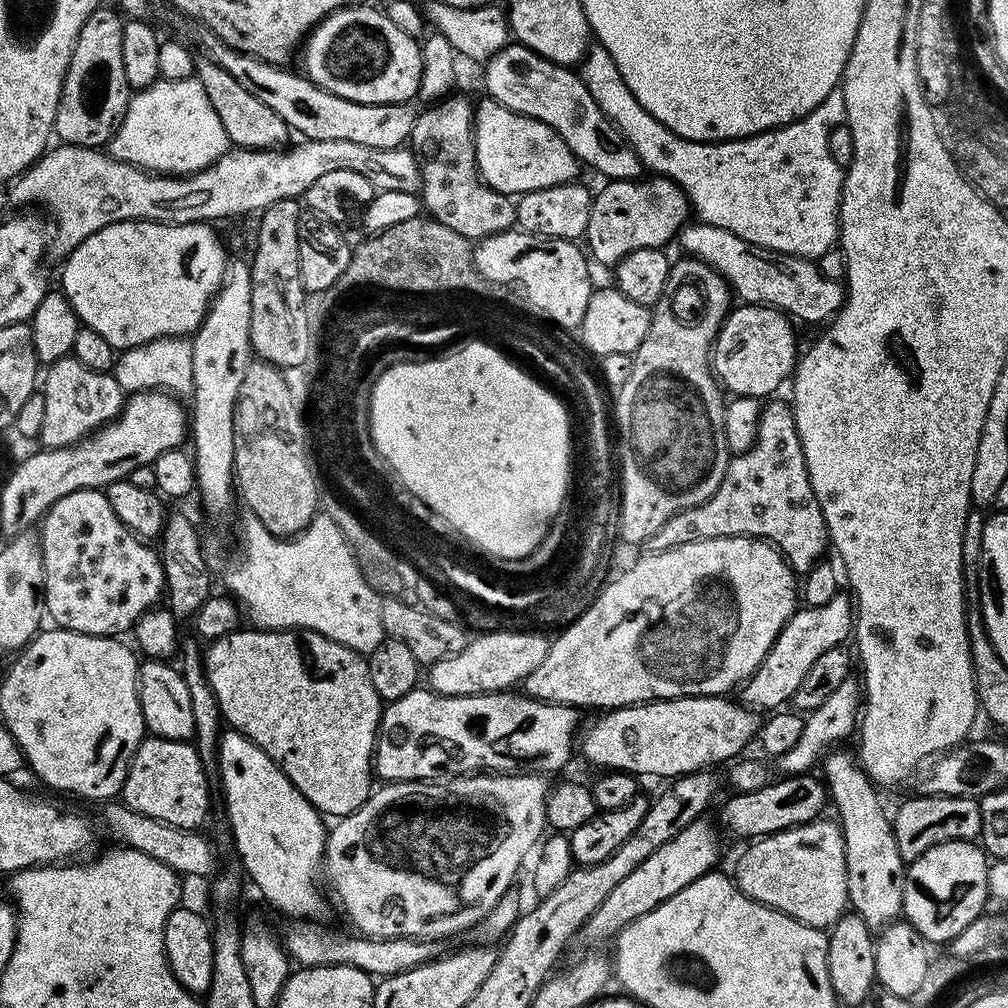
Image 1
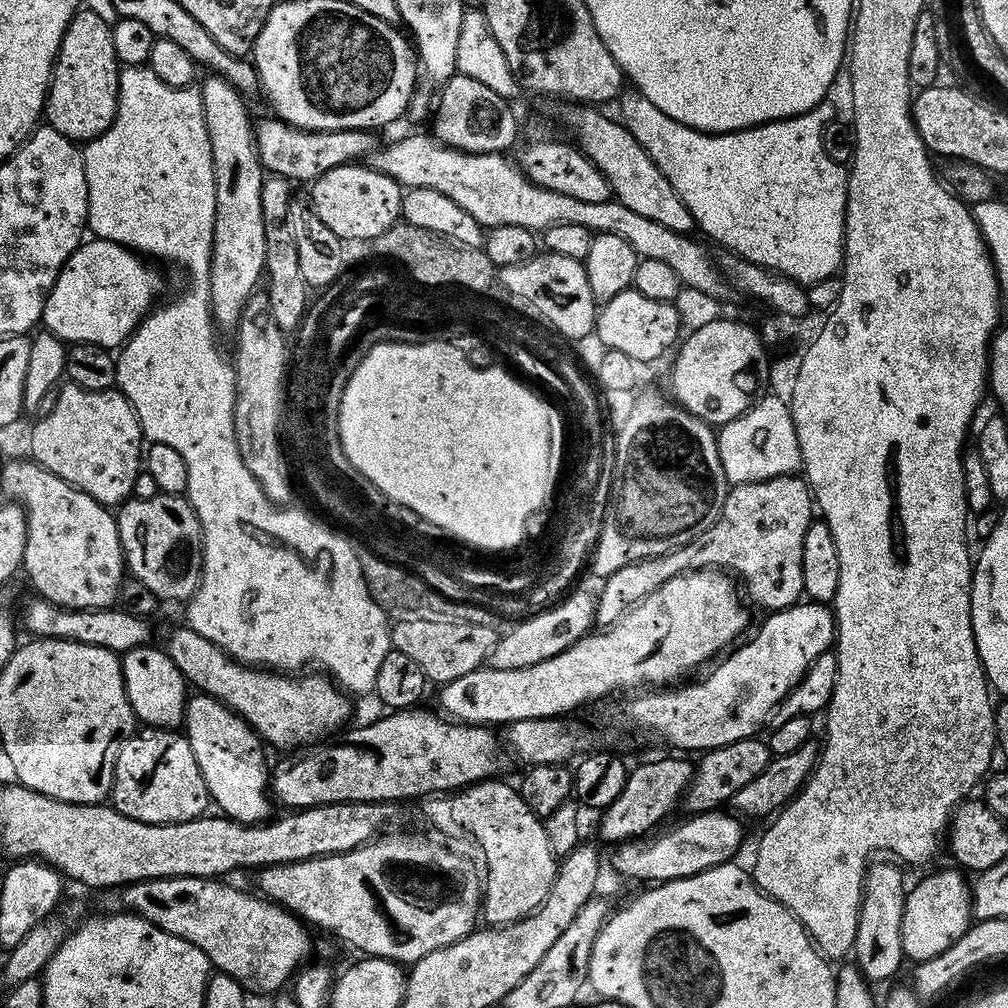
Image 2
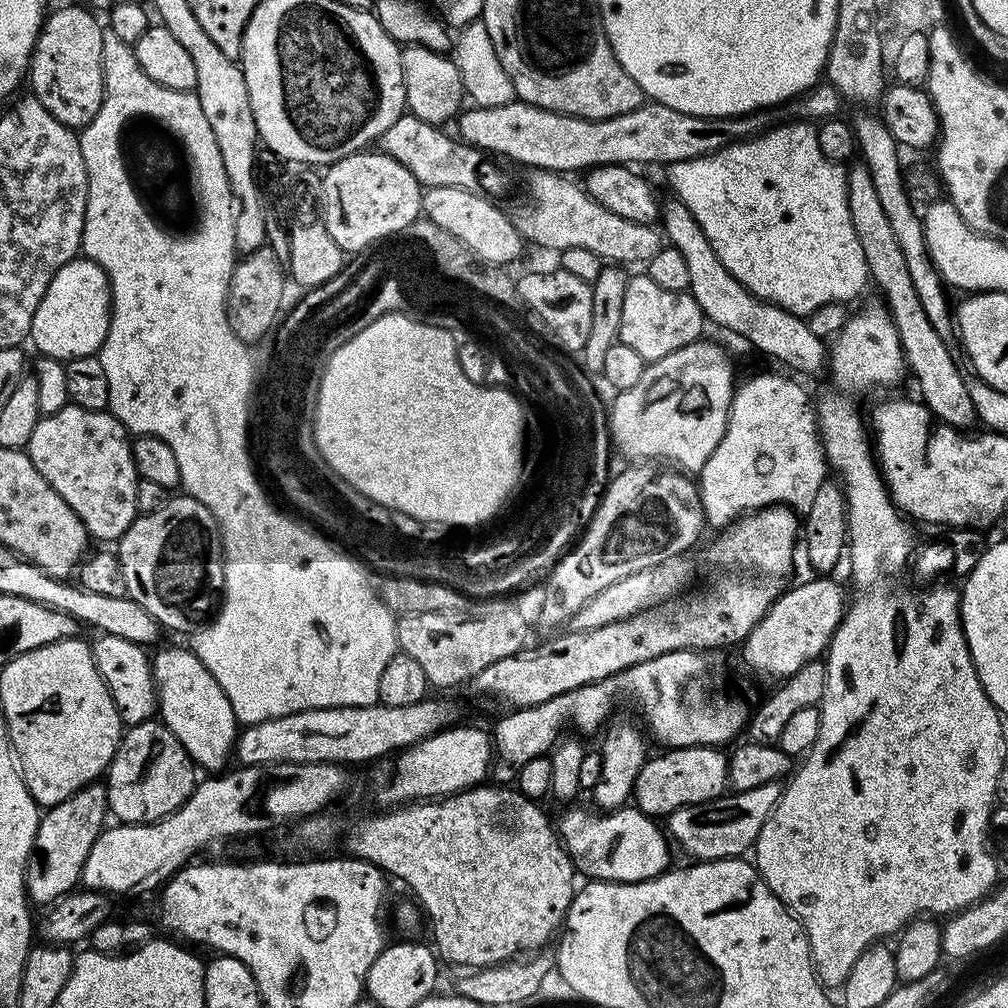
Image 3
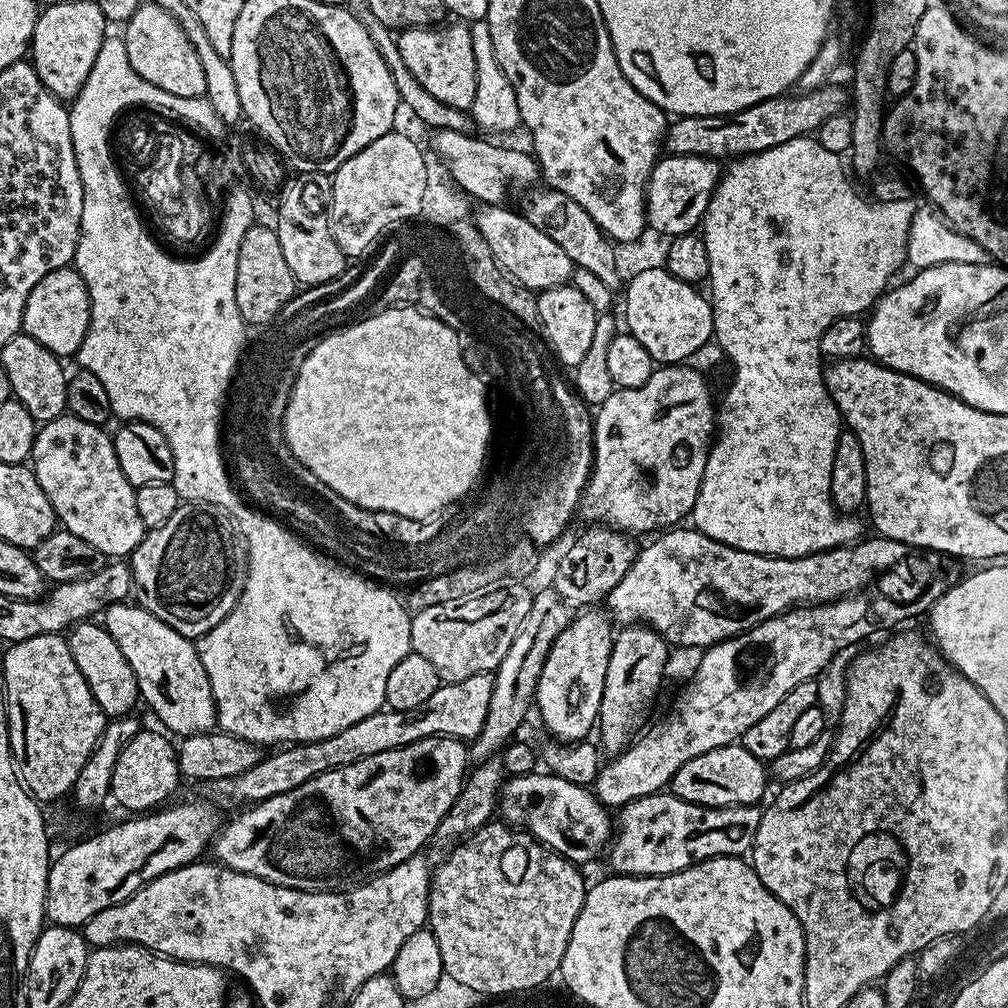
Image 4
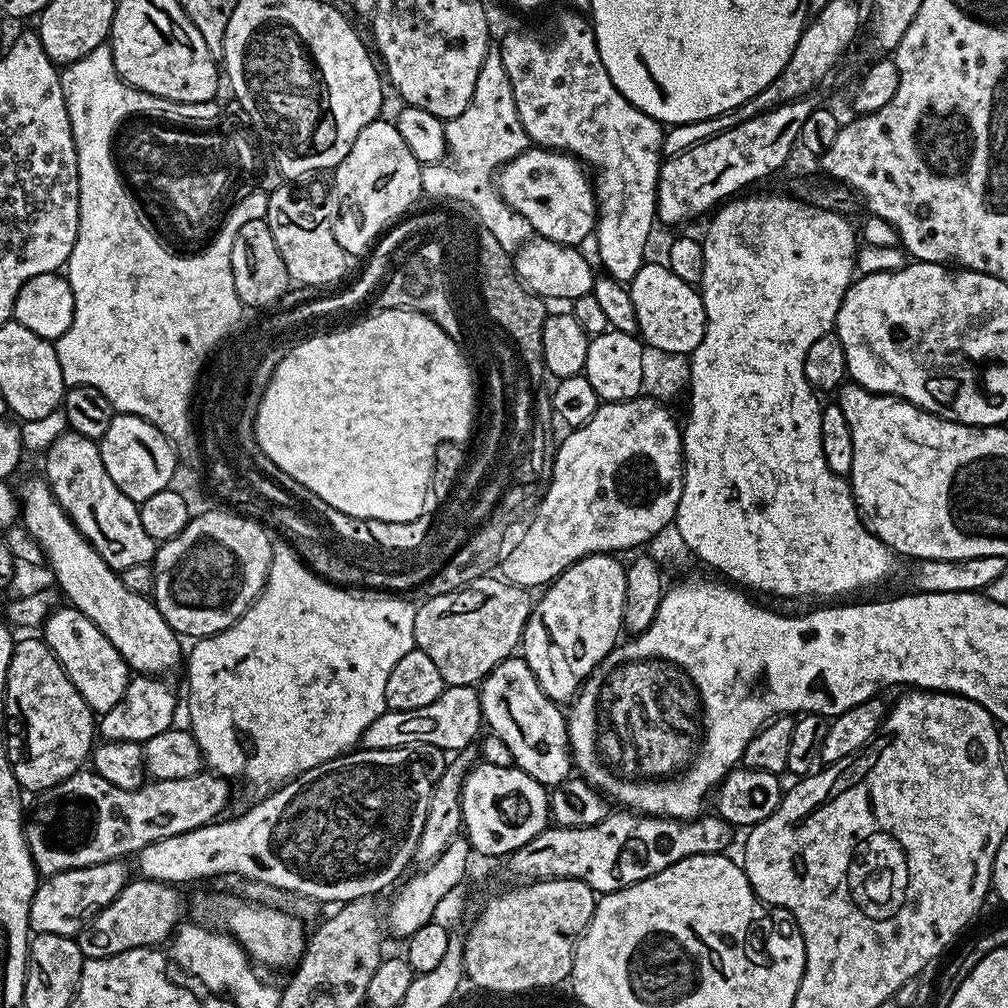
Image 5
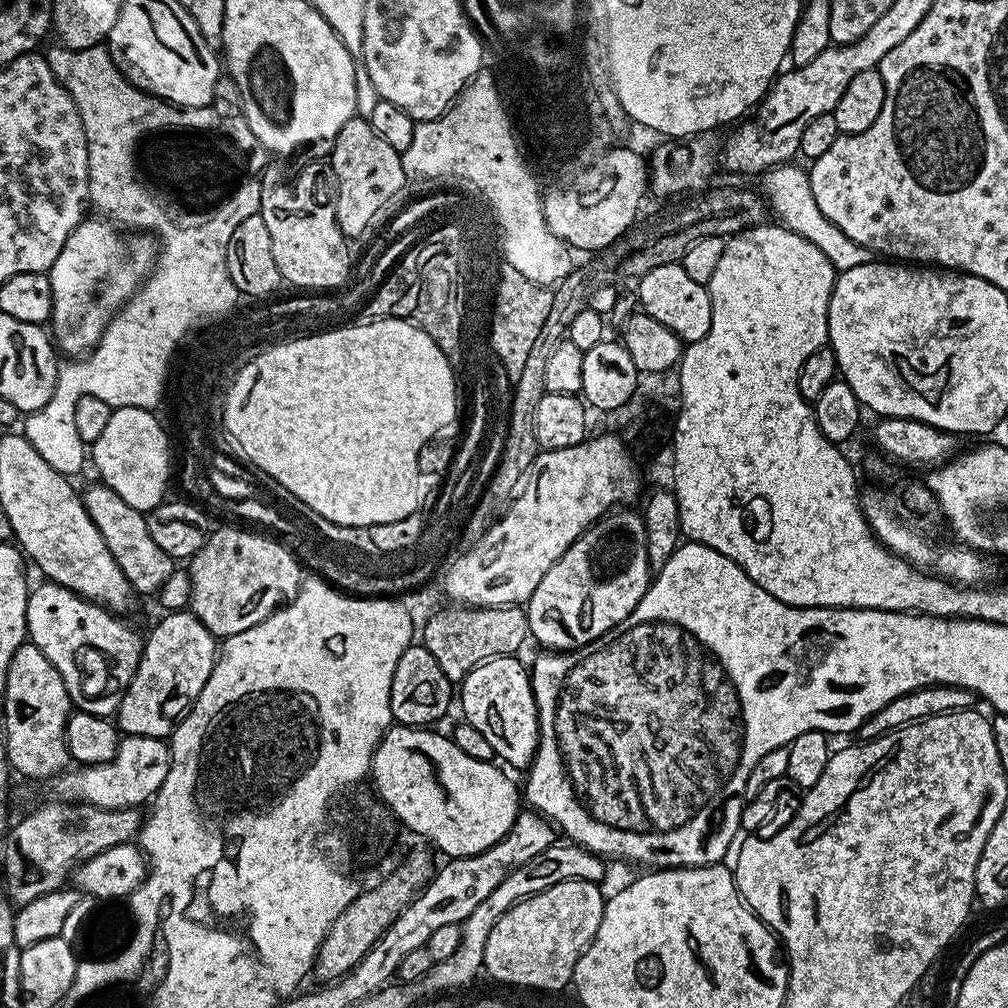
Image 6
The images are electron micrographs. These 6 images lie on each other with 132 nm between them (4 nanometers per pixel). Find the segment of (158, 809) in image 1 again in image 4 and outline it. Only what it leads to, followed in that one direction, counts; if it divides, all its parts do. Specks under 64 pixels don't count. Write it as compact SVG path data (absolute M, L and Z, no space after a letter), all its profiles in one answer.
M140 731L130 742L126 742L122 754L118 754L111 799L129 808L129 813L147 814L167 805L173 799L171 796L175 794L176 787L182 783L180 767L176 761L177 745L171 744L167 740L169 737L163 731L160 732Z

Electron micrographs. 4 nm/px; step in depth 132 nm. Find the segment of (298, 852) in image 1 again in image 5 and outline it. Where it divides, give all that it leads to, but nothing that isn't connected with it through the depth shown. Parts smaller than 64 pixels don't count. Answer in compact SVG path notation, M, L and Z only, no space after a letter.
M36 476L22 481L20 488L18 484L18 512L24 529L40 543L47 567L52 567L56 575L59 591L68 595L67 603L71 607L86 614L86 618L90 618L90 622L110 638L133 673L149 676L168 674L164 672L170 671L179 660L181 663L181 637L168 625L166 618L162 618L149 597L134 594L134 590L124 585L121 573L104 561L102 554L94 550L92 543L62 510L48 481Z

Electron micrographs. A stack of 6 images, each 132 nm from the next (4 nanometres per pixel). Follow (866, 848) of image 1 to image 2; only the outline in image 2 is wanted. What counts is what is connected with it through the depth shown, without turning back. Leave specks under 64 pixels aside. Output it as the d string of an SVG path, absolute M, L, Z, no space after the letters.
M876 858L869 863L864 873L864 897L860 899L854 963L869 982L890 979L899 970L900 963L905 963L906 960L902 950L902 914L906 883L904 884L904 876L899 867L901 865L891 859Z

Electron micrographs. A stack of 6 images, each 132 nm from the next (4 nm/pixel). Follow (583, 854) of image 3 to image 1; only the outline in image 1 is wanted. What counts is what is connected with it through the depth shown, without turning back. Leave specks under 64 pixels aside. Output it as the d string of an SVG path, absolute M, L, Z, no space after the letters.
M799 773L799 774L790 774L786 777L780 778L784 780L780 780L776 782L776 780L769 782L766 787L759 788L756 791L750 791L750 792L742 792L742 793L735 793L734 795L730 796L730 799L728 799L721 812L720 812L720 822L719 825L723 828L723 826L732 834L736 836L740 836L742 838L746 838L745 840L750 840L753 838L759 838L762 836L769 836L776 832L784 832L788 828L797 828L798 825L802 824L809 824L810 821L817 820L823 815L825 812L823 812L824 808L827 809L828 806L828 795L827 795L827 787L825 786L824 782L819 778L814 778L815 775L809 774L809 773Z

